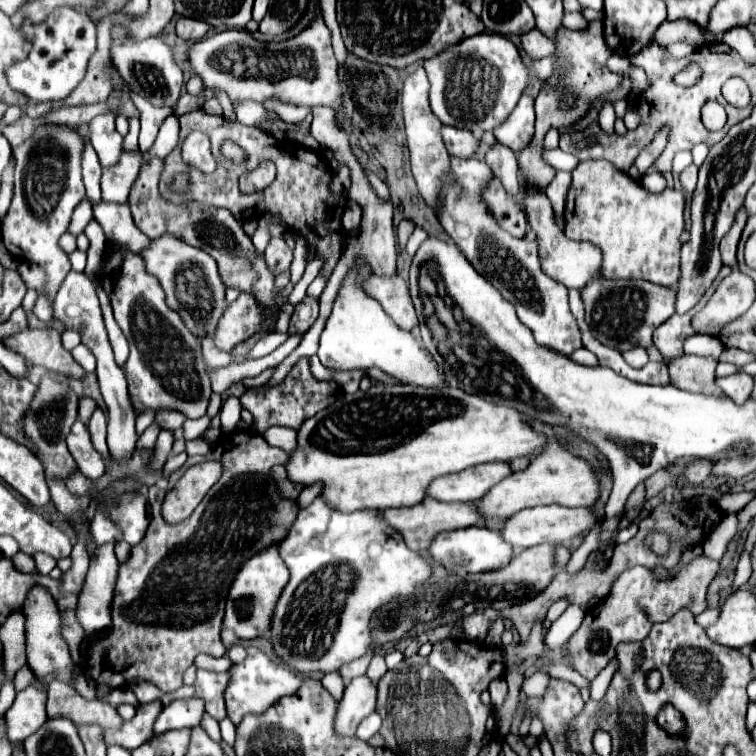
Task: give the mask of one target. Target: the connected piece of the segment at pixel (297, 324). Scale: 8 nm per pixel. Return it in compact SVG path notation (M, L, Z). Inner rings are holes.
M306 295L304 301L294 307L294 313L290 319L290 335L306 333L310 329L310 325L316 321L316 317L318 317L318 299Z

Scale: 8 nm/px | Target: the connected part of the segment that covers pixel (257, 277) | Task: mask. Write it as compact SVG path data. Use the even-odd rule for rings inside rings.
M152 159L146 167L142 167L142 171L140 171L132 191L130 191L130 199L128 199L134 223L150 239L156 239L164 233L172 233L178 239L184 239L186 243L196 245L202 251L210 253L218 261L218 269L220 269L220 277L222 277L224 285L228 289L232 287L232 289L238 289L240 293L252 295L260 303L260 307L264 307L264 327L262 327L262 331L254 333L250 339L246 339L242 345L234 347L234 351L232 351L232 355L236 355L236 357L246 355L260 337L274 331L276 311L278 311L278 301L276 301L276 291L274 291L274 273L268 269L264 255L254 249L250 237L244 233L242 225L234 219L234 215L228 209L196 207L194 203L172 205L172 203L164 201L158 193L160 171L162 171L160 159Z

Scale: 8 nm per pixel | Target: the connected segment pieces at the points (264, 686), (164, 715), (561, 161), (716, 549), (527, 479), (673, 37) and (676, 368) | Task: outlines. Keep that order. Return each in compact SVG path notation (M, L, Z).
M248 647L246 651L248 651L246 659L242 663L234 663L230 667L230 683L224 691L226 711L234 725L240 725L240 721L250 713L262 715L264 711L268 711L268 707L276 705L278 699L282 699L284 695L294 695L302 687L302 683L308 681L302 675L294 675L292 669L282 665L280 661L270 659L264 651L260 651L256 647Z
M198 697L182 699L182 701L172 701L164 705L162 713L158 715L154 723L154 735L160 735L170 729L192 729L200 723L204 715L204 703L200 703Z
M554 149L554 151L548 151L546 155L544 155L544 159L546 159L546 163L550 163L554 169L558 169L558 171L574 171L578 165L580 165L580 161L574 157L574 155L570 155L570 153L564 153L564 151L560 151L560 149Z
M726 513L724 519L720 521L720 525L718 525L718 527L712 531L712 535L704 541L702 549L704 549L710 557L714 557L716 561L720 561L720 557L724 555L724 549L726 549L728 539L730 539L730 537L734 535L734 531L736 531L736 525L738 525L736 513Z
M552 443L552 447L548 447L544 455L538 455L534 461L530 461L526 469L508 475L504 483L496 483L496 487L492 487L492 491L488 491L488 495L484 495L484 499L478 501L478 507L480 511L484 511L484 515L488 515L488 519L506 519L522 509L552 503L564 507L594 507L598 499L600 479L596 475L596 469L586 459L566 453L564 449L556 447L556 443Z
M666 21L664 25L660 25L660 29L656 31L656 39L654 43L658 45L670 45L676 41L686 41L694 47L698 47L698 25L692 21Z
M682 355L668 365L668 371L670 371L672 385L676 385L684 391L720 395L722 391L714 385L716 365L718 365L718 361L712 357Z

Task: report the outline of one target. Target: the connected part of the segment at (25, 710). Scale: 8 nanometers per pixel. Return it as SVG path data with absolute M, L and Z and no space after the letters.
M42 679L38 685L28 685L14 699L14 705L6 711L6 737L12 743L24 743L34 731L38 731L46 721L46 687L52 679Z

